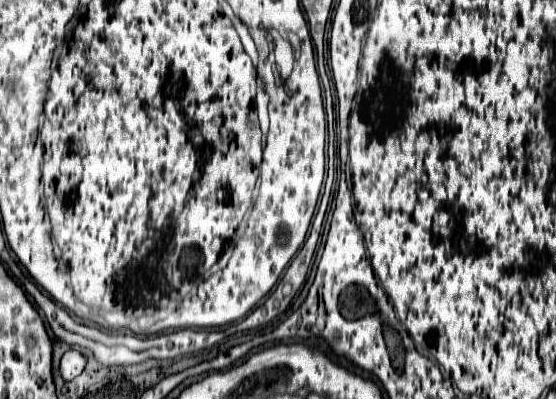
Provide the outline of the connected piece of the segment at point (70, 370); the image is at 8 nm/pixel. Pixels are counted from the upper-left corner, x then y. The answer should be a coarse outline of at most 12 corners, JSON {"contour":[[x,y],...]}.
{"contour":[[67,350],[61,358],[63,380],[73,380],[85,370],[87,356]]}

